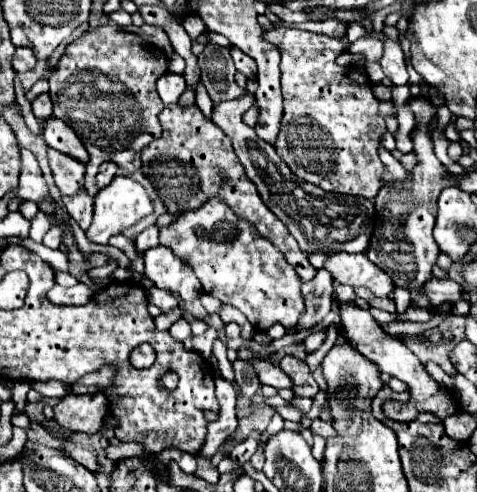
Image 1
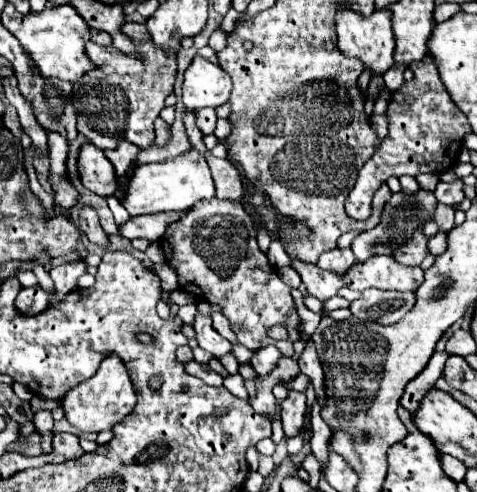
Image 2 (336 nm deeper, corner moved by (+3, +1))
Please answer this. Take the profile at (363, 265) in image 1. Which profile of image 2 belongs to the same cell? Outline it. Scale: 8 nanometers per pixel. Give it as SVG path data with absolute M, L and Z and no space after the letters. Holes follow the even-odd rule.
M376 255L364 263L354 263L342 279L354 291L364 291L366 287L416 291L422 285L424 271L420 267L406 267L390 259L390 255Z

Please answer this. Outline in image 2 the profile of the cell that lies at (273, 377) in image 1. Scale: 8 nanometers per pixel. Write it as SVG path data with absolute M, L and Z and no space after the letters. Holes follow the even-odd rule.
M196 315L194 321L194 331L196 331L196 339L198 345L206 351L210 351L214 357L222 357L232 353L232 343L228 339L224 339L214 327L212 327L212 319L204 317L204 315Z

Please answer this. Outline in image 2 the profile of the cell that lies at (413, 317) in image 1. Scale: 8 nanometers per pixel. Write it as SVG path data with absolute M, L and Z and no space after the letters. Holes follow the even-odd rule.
M366 289L360 299L352 301L350 311L362 321L376 321L380 325L392 325L414 307L416 293L400 291L378 291Z

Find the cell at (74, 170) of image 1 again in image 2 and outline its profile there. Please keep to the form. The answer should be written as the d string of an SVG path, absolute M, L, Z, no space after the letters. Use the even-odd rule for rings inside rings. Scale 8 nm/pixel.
M84 205L80 207L80 229L86 233L86 237L96 243L96 245L108 245L108 237L104 233L104 229L100 227L98 221L98 213L92 205Z

